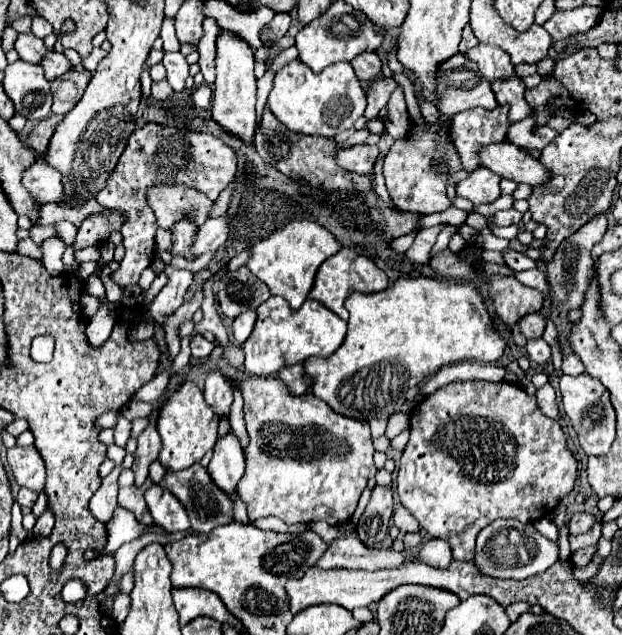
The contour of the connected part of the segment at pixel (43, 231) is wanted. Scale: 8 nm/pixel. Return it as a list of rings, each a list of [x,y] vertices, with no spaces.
[[[50,224],[50,226],[32,226],[32,228],[30,228],[30,238],[32,238],[36,244],[42,244],[44,240],[48,240],[48,238],[52,238],[52,236],[58,236],[54,224]]]

